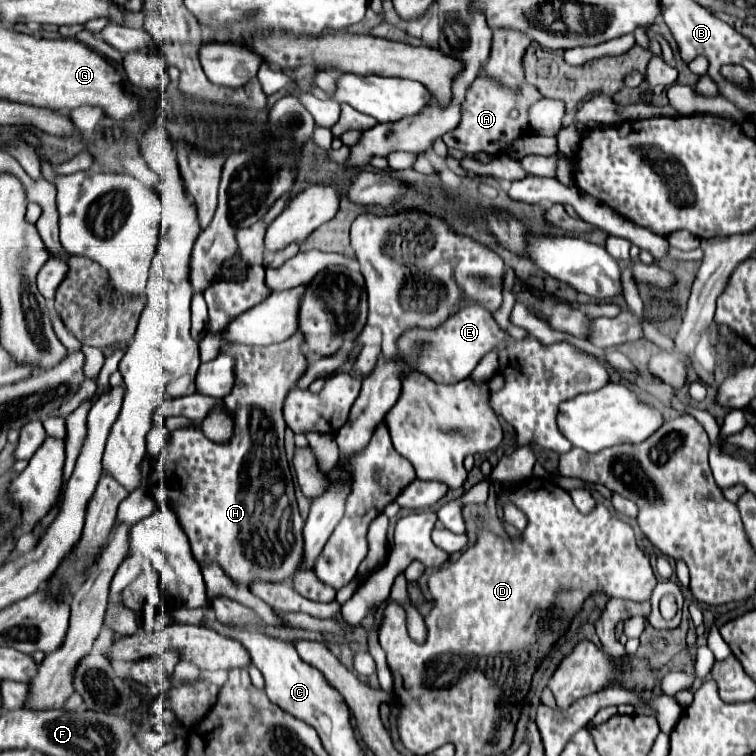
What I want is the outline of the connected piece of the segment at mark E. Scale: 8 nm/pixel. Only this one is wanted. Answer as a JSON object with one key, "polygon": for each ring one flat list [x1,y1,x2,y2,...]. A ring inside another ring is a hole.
{"polygon":[[471,303,465,305,463,309,459,309,457,313,453,313,447,321,443,321,439,327,435,329,421,329,421,327,413,327,409,331,405,331,399,339,397,339,397,347,401,351,409,351,411,355,415,353,415,343,419,341,431,341,431,345,435,345,435,349,427,349,429,353,423,353,423,361,419,361,419,371,425,373,431,381,435,383,457,383,468,378,471,371,479,365,479,361,491,351,495,349,499,355,499,373,503,375,505,383,503,389,499,389,497,393,491,393,489,403,491,409,497,415,503,415,503,419,517,431,517,439,521,443,537,443,545,449,551,451,559,451,559,453,567,453,573,445,563,437,563,433,557,427,557,411,559,405,579,393,589,393,589,391,597,391,601,387,605,387,607,383,611,383,611,373,609,373,609,365,581,349,577,349,573,343,569,341,557,341,551,345,543,345,537,337,533,337,531,333,527,333,523,339,515,339,511,337,505,329,499,327,499,323,495,321,493,313,487,311,483,305,479,303]]}

